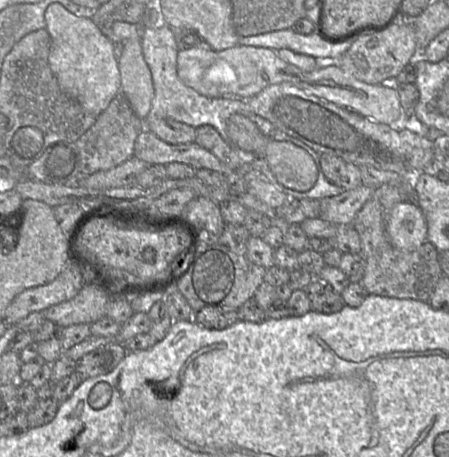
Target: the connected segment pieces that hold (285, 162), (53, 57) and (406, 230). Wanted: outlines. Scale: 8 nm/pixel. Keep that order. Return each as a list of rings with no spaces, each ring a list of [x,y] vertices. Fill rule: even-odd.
[[[169,26],[162,28],[142,27],[142,53],[151,72],[154,97],[151,110],[144,120],[170,118],[194,128],[208,125],[236,150],[252,153],[267,163],[268,180],[291,200],[334,197],[343,189],[330,182],[322,172],[320,154],[300,140],[274,127],[268,120],[256,115],[246,100],[238,98],[209,98],[186,86],[177,73],[178,49],[174,34]]]
[[[60,3],[47,7],[45,21],[51,37],[49,65],[60,88],[98,117],[121,92],[119,46],[101,32],[90,16],[76,16]]]
[[[404,201],[391,210],[386,232],[399,250],[413,251],[427,241],[427,223],[422,210],[413,201]]]

